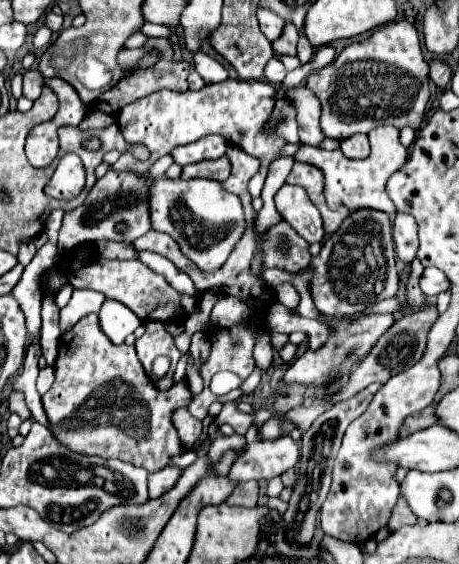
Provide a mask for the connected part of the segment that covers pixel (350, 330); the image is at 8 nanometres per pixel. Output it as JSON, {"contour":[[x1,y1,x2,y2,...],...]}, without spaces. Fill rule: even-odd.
{"contour":[[370,314,360,320,348,322,342,318,332,320,328,326,334,330,330,340,316,352,304,352,284,374,284,382,292,384,316,384,316,386,328,386,334,382,342,382,352,374,352,370,362,362,362,358,372,350,374,342,390,328,394,322,392,314]]}

